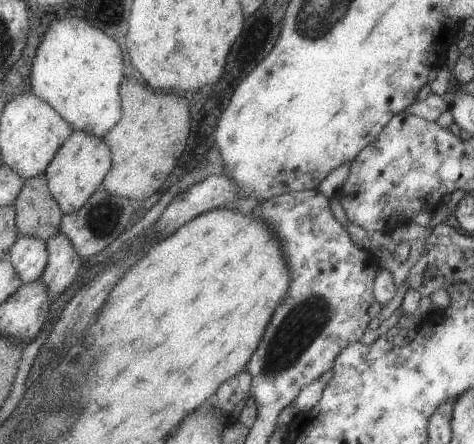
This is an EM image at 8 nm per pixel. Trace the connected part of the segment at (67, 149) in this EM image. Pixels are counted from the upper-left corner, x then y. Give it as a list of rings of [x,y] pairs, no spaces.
[[[73,130],[65,143],[58,149],[52,162],[45,170],[48,188],[63,213],[82,208],[93,192],[103,184],[104,177],[112,168],[112,151],[106,141],[91,132]]]

